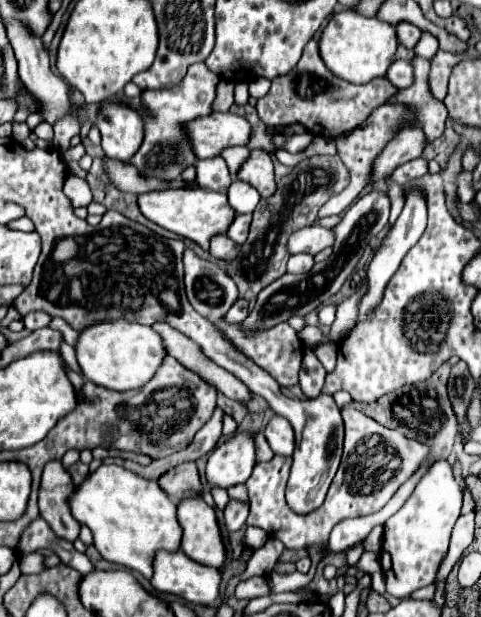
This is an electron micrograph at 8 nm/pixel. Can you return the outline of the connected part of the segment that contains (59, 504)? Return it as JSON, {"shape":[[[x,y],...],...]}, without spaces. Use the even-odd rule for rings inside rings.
{"shape":[[[50,461],[44,467],[40,483],[40,517],[46,519],[56,535],[68,541],[74,541],[80,533],[80,523],[76,523],[72,509],[68,507],[68,497],[72,491],[72,475],[62,467],[60,461]]]}

